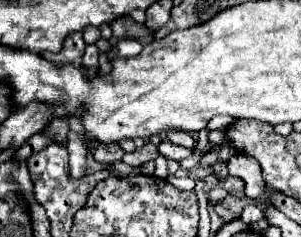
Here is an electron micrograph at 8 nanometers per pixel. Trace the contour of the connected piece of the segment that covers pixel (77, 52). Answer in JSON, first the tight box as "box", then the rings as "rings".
{"box":[54,32,84,66],"rings":[[[72,32],[66,36],[64,44],[62,44],[62,50],[58,54],[54,54],[54,62],[62,64],[62,62],[74,62],[76,66],[82,62],[82,56],[84,56],[84,38],[82,38],[82,32]]]}

